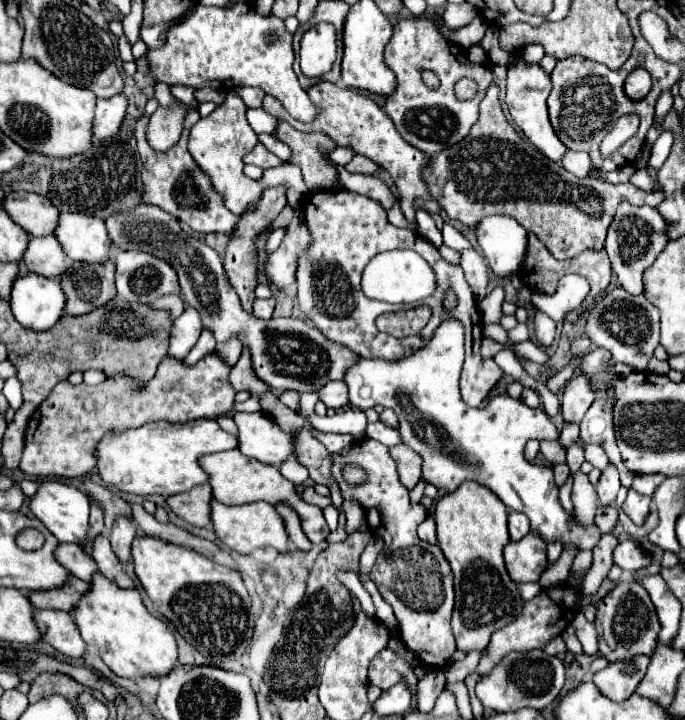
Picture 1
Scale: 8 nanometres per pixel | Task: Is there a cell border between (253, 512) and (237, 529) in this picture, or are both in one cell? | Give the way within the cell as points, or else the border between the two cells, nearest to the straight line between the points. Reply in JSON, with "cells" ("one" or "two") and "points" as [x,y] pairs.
{"cells":"one","points":[[249,525]]}

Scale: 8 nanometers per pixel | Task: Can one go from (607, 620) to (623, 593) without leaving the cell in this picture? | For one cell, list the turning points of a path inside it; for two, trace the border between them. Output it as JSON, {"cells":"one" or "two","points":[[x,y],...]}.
{"cells":"one","points":[[611,610]]}

